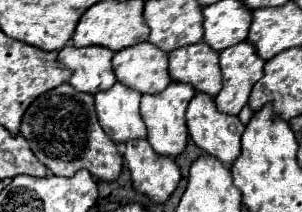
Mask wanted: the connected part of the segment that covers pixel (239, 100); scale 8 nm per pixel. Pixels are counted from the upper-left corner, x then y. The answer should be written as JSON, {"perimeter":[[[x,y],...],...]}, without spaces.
{"perimeter":[[[244,40],[244,44],[234,44],[220,52],[220,66],[224,76],[224,86],[216,96],[216,104],[226,114],[238,114],[248,102],[252,86],[262,78],[264,58],[258,56],[256,48]]]}

